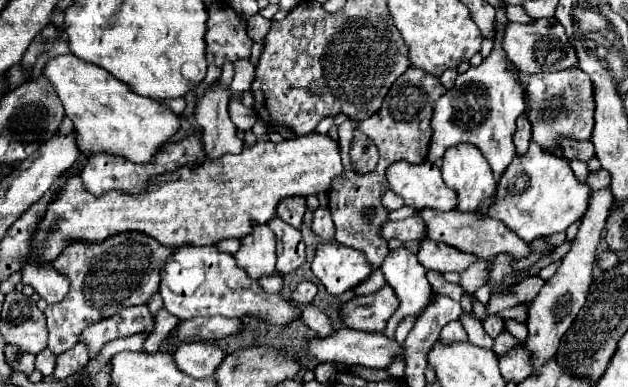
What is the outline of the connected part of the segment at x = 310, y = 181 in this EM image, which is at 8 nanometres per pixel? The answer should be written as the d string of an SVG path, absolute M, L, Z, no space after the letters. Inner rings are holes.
M313 132L283 140L281 144L257 142L243 146L239 154L225 154L217 160L205 158L201 164L153 176L141 196L129 196L125 192L93 196L85 192L81 184L81 170L75 170L55 194L53 202L49 202L45 216L37 224L27 262L45 264L45 260L55 260L65 240L101 242L117 232L141 232L167 248L189 242L195 246L211 246L225 238L243 238L253 230L253 220L265 224L275 216L279 200L327 192L331 180L341 176L341 172L343 166L337 142ZM41 246L45 248L45 260L37 260Z

